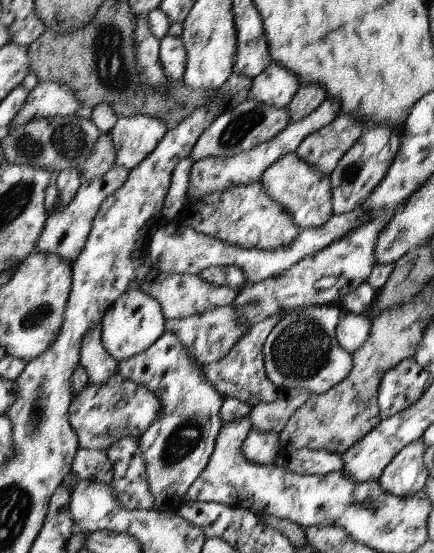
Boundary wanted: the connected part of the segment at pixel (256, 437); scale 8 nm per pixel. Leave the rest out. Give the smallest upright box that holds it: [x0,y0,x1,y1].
[241,429,281,465]

